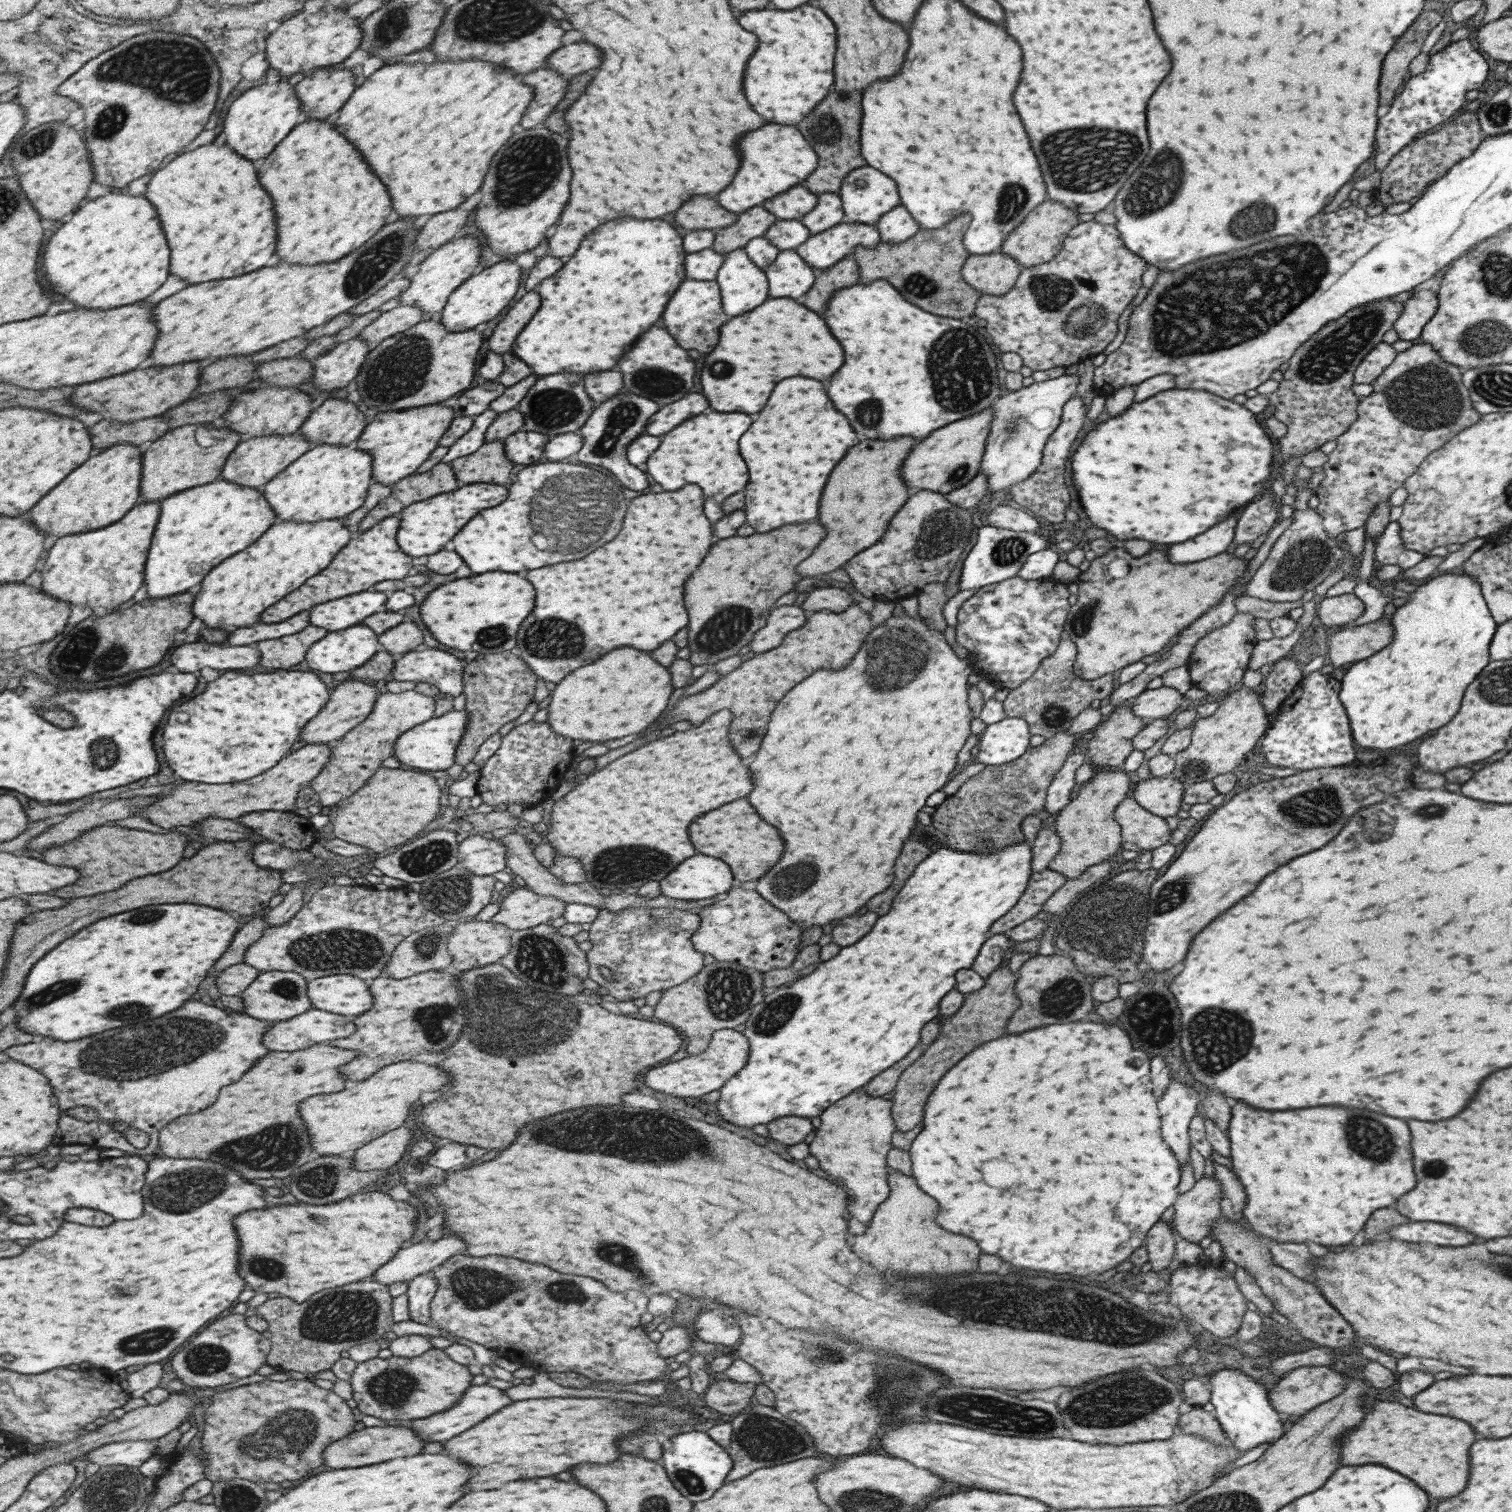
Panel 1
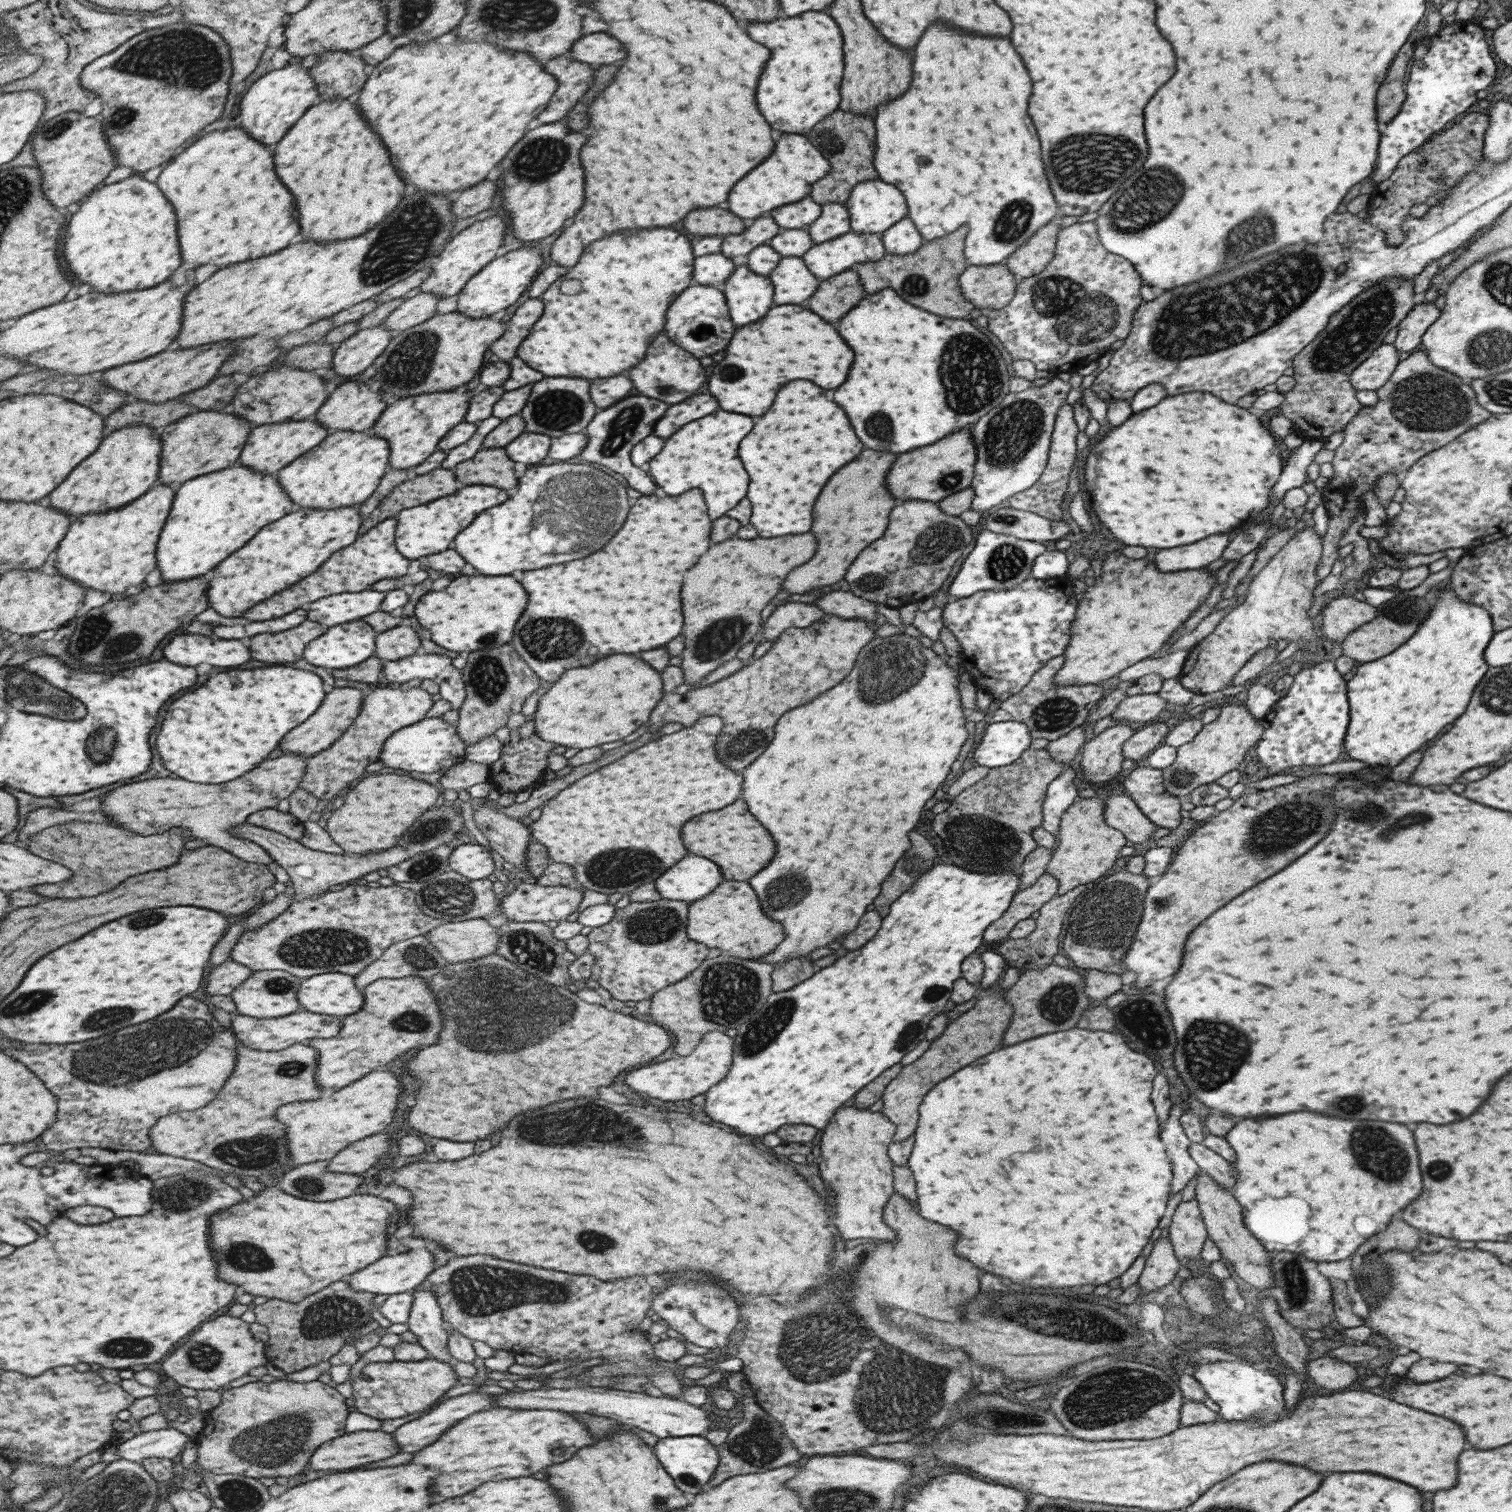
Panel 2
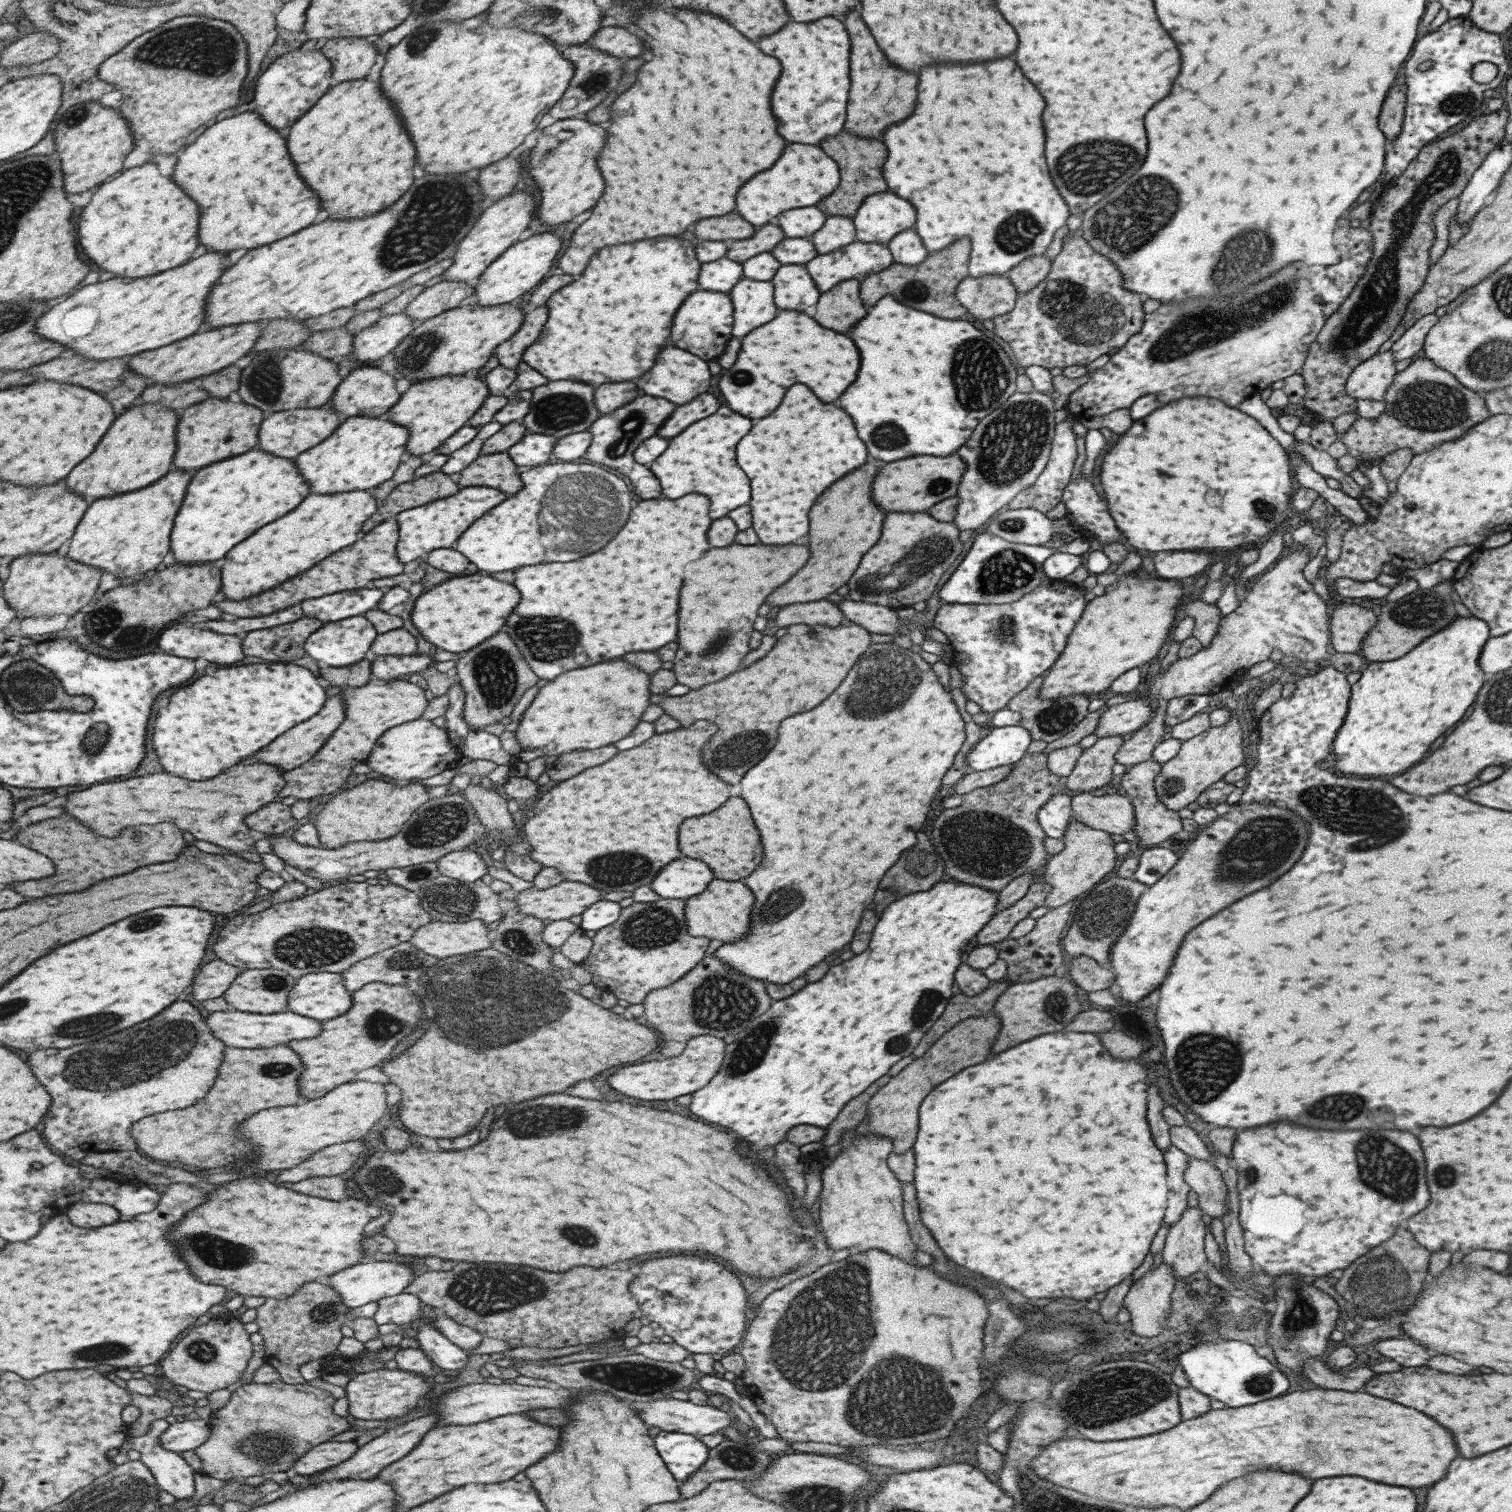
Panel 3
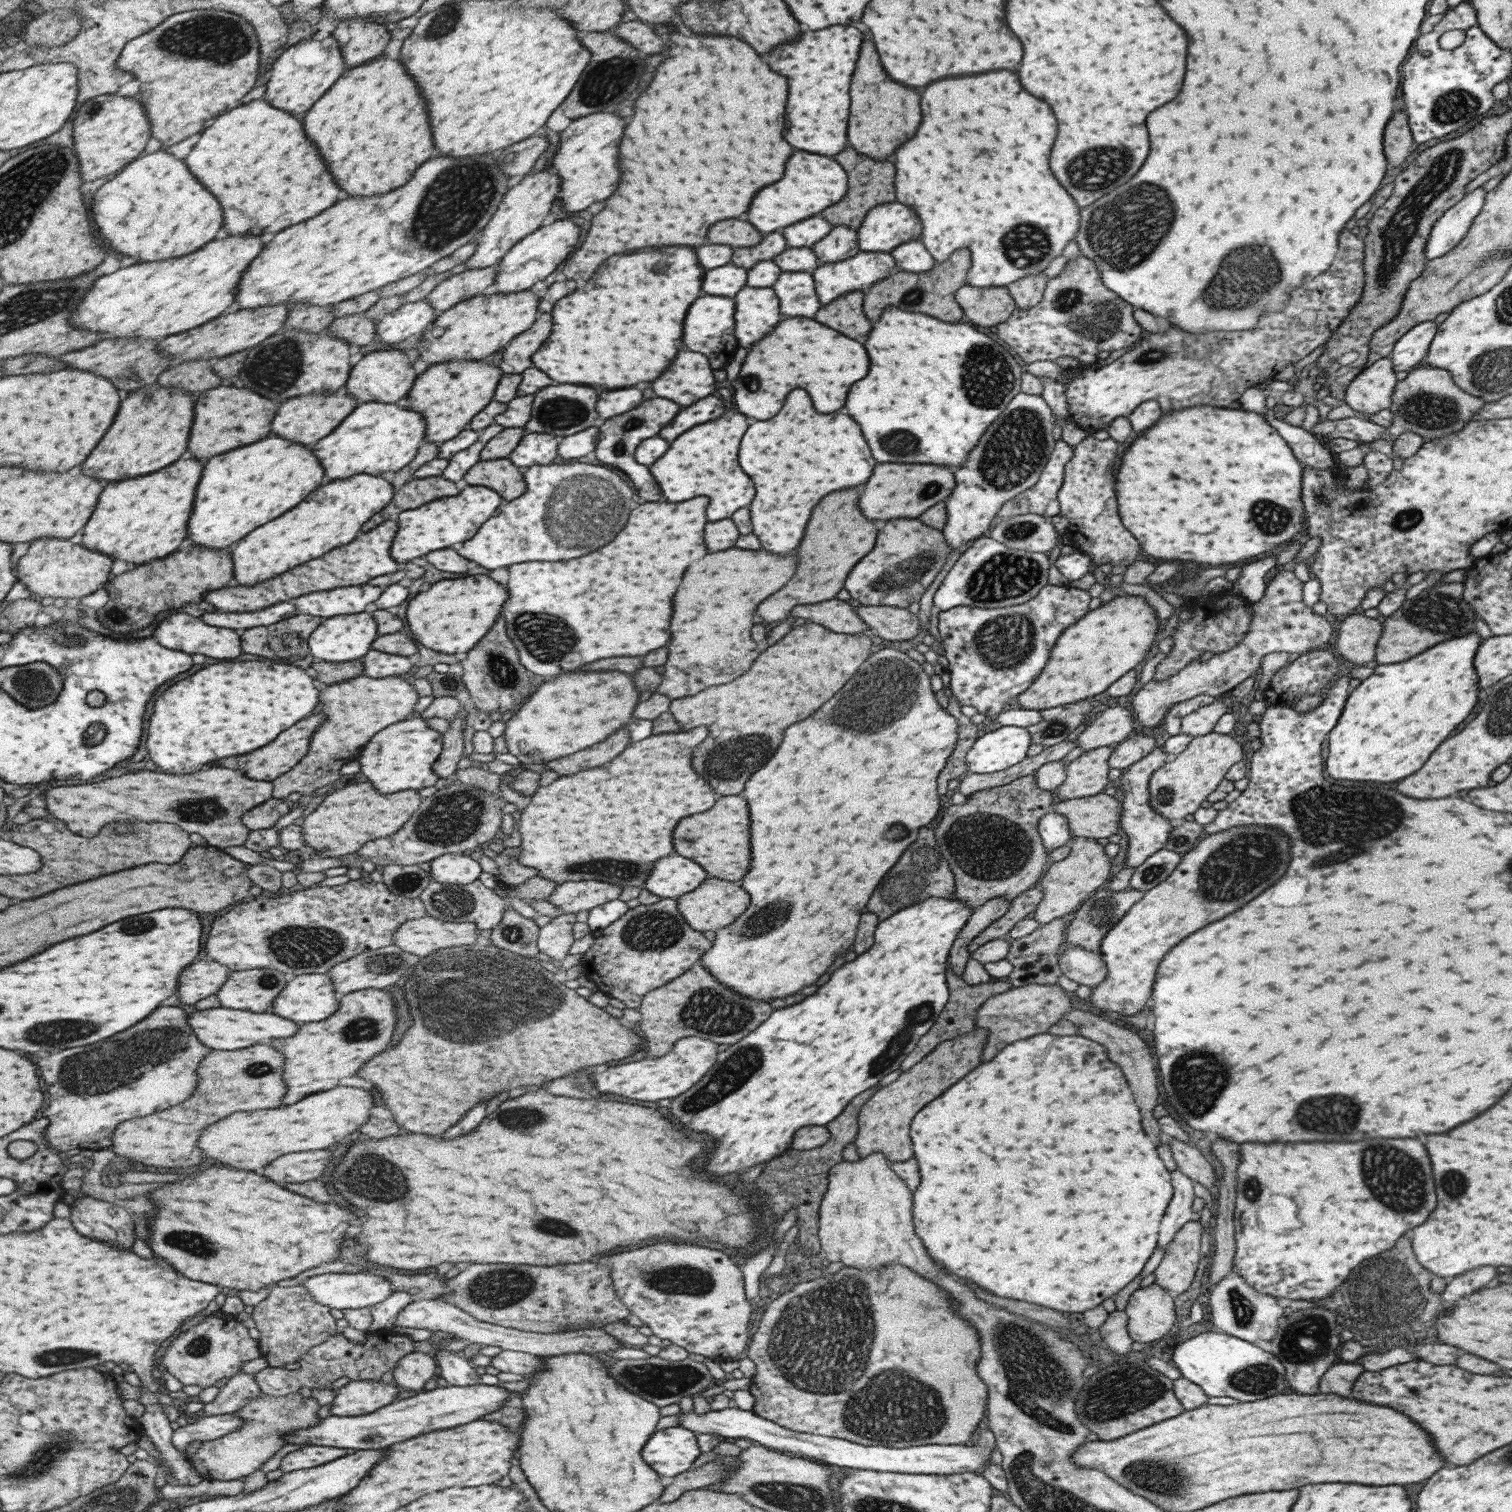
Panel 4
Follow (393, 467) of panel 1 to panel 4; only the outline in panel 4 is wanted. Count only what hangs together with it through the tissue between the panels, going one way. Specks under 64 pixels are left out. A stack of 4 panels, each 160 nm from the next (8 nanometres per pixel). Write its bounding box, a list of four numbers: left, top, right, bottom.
[399,359,502,444]

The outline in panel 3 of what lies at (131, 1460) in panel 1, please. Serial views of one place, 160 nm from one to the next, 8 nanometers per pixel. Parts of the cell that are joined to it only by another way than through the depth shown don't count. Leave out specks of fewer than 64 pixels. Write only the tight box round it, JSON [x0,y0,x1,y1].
[160,1420,213,1454]

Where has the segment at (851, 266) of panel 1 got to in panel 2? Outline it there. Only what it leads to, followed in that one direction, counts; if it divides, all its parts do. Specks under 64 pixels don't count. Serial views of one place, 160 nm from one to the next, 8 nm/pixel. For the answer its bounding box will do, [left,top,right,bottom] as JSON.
[807,268,862,322]

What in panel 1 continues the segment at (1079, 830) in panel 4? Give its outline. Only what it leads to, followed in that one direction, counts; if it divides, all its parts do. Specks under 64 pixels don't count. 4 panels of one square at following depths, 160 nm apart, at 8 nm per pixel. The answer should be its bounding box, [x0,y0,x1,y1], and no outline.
[1113,799,1170,850]

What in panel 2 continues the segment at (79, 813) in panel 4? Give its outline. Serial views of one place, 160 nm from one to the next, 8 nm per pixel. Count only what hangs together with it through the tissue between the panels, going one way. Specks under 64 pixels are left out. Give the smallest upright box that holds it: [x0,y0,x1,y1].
[105,754,306,864]

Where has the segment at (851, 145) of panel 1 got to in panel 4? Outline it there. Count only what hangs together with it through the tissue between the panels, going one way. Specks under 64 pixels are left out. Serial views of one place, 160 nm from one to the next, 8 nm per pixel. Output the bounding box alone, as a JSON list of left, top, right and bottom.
[821,146,894,231]

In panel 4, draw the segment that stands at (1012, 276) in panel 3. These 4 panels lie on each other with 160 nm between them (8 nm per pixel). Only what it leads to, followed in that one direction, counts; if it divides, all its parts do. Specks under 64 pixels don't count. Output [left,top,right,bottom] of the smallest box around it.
[1006,271,1047,310]

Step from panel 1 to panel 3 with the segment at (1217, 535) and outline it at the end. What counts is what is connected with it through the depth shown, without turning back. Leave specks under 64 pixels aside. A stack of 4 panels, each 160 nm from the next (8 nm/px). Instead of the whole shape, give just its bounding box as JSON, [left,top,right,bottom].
[1153,550,1213,578]

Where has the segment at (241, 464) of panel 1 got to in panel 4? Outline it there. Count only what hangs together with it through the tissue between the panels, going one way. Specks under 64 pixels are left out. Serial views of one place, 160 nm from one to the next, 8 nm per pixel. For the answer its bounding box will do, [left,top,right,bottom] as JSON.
[272,387,361,446]

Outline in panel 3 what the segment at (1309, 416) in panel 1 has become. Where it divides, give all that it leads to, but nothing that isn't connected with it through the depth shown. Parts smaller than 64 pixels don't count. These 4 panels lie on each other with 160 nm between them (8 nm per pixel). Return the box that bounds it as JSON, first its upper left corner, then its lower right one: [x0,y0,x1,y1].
[1301,109,1507,420]

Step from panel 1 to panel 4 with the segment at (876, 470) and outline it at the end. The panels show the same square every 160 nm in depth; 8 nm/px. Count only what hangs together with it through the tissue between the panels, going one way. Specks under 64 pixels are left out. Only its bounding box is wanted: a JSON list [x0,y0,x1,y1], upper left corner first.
[755,488,877,622]

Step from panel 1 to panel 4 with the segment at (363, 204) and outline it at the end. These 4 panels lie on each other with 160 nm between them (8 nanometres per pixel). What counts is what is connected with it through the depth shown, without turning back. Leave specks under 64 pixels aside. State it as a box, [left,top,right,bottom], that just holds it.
[302,54,433,196]

